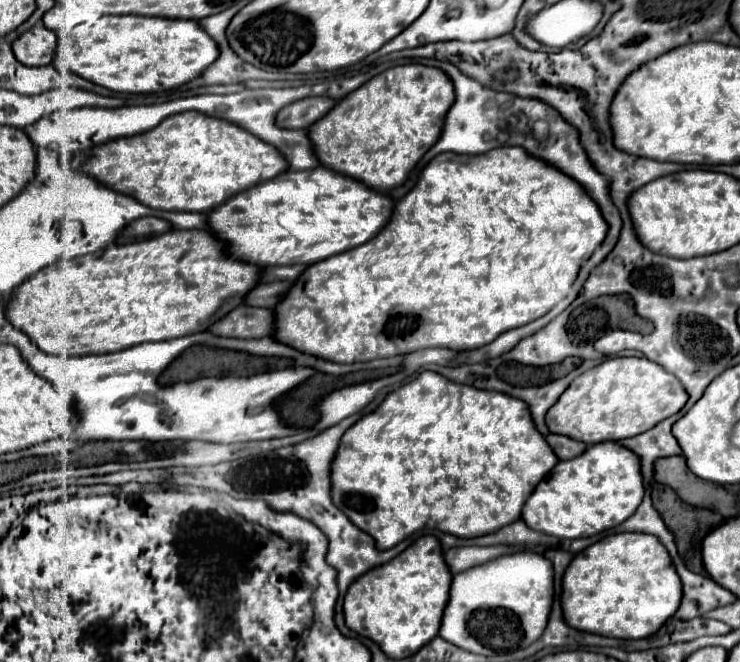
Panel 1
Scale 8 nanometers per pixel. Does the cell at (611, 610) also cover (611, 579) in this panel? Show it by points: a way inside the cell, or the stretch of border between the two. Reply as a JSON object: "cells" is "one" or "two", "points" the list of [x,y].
{"cells":"one","points":[[614,595]]}

